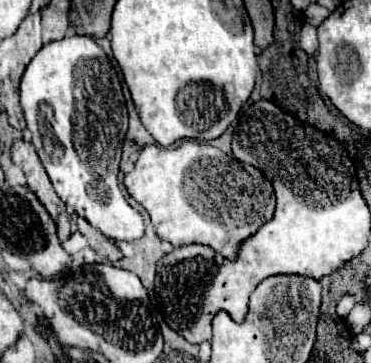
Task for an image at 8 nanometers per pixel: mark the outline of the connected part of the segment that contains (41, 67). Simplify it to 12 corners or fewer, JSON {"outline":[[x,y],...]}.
{"outline":[[90,36],[46,44],[20,82],[32,144],[66,206],[106,238],[144,220],[74,152],[74,72]]}

